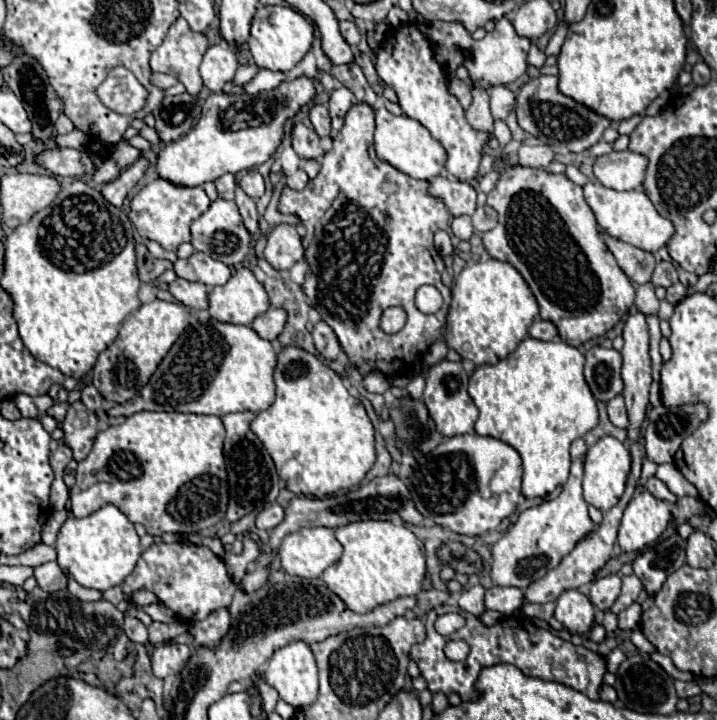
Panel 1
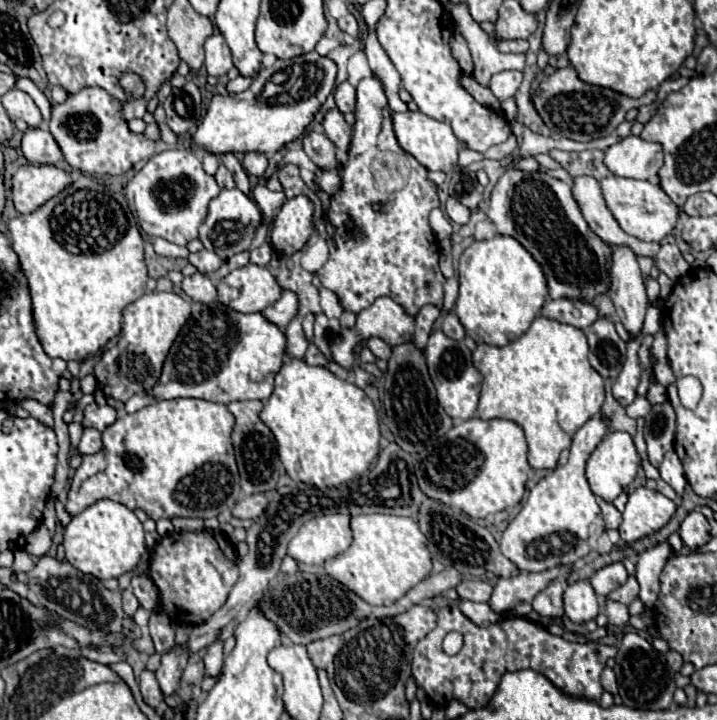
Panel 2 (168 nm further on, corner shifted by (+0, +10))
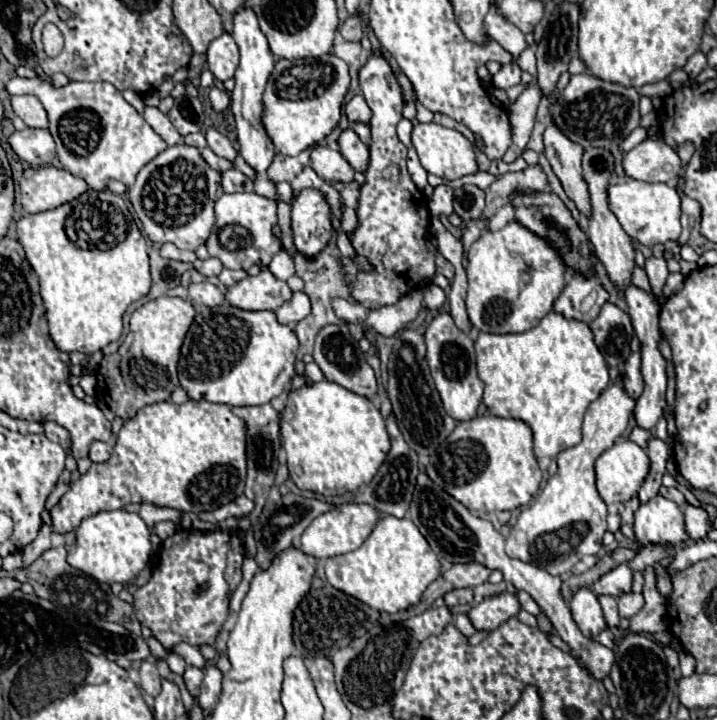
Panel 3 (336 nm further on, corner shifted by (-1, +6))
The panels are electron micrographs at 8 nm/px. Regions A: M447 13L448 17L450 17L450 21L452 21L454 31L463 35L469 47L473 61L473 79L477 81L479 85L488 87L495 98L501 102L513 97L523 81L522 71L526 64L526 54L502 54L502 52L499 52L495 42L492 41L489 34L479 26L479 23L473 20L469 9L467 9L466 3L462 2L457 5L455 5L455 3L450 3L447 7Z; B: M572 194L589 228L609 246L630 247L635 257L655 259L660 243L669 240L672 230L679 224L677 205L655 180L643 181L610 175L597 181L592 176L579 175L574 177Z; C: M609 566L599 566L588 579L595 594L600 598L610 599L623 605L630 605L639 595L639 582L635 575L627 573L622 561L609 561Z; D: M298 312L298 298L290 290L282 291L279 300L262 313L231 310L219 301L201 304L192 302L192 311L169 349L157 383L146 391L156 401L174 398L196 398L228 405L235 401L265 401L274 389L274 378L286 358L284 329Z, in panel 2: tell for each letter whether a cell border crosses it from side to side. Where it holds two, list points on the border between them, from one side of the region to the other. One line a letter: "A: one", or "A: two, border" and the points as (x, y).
A: two, border (521, 71), (515, 69), (498, 71), (489, 80), (488, 86)
B: two, border (600, 181), (599, 187), (605, 205), (618, 224), (630, 235), (644, 241), (659, 243)
C: two, border (630, 575), (617, 588), (610, 591), (604, 597)
D: two, border (261, 313), (272, 323), (283, 331)

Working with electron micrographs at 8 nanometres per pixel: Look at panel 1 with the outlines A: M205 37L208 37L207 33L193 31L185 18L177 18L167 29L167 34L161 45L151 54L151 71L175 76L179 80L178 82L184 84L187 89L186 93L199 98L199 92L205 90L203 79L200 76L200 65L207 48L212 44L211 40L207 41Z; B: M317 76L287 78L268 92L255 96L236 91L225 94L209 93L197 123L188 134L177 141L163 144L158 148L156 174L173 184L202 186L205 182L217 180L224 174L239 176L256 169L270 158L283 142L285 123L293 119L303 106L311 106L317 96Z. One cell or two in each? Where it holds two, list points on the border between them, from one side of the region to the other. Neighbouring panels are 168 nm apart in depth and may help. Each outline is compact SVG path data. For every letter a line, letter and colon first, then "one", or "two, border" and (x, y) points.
A: one
B: one

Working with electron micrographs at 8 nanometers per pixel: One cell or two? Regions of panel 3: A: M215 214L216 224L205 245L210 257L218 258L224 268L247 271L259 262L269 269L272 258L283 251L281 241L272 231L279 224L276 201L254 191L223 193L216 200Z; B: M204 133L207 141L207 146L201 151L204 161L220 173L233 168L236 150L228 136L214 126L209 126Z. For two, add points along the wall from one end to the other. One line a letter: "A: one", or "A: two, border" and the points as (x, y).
A: one
B: two, border (207, 144), (218, 155), (232, 162)

